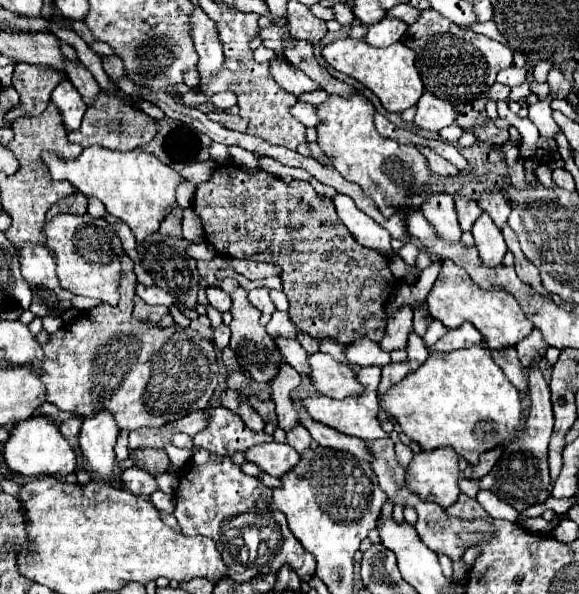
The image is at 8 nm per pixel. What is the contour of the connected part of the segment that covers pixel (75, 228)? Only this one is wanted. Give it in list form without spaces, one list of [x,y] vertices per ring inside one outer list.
[[[61,214],[51,222],[47,222],[43,232],[47,236],[45,246],[49,248],[49,254],[53,256],[57,266],[55,272],[59,276],[61,288],[115,306],[119,300],[119,290],[117,290],[121,274],[119,258],[123,254],[123,248],[115,232],[109,228],[109,224],[103,218],[95,220],[89,214],[83,216]]]

